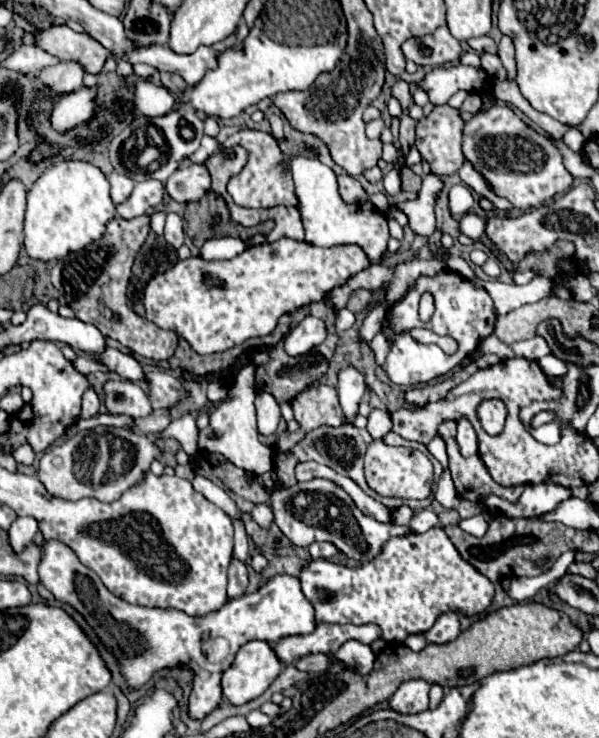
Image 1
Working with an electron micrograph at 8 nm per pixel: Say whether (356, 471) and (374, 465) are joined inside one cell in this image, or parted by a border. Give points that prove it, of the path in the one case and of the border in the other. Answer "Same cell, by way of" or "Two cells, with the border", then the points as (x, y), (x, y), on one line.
Two cells, with the border (373, 439), (364, 456), (364, 470), (366, 482), (375, 493), (383, 497), (414, 500), (425, 500), (432, 494)

